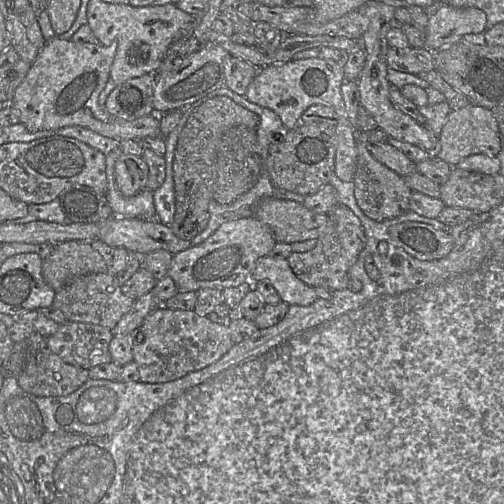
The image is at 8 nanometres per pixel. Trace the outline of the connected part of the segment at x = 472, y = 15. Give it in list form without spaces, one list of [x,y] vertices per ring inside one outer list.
[[[442,7],[429,16],[424,49],[436,52],[462,41],[467,34],[484,33],[486,14],[477,8]]]

